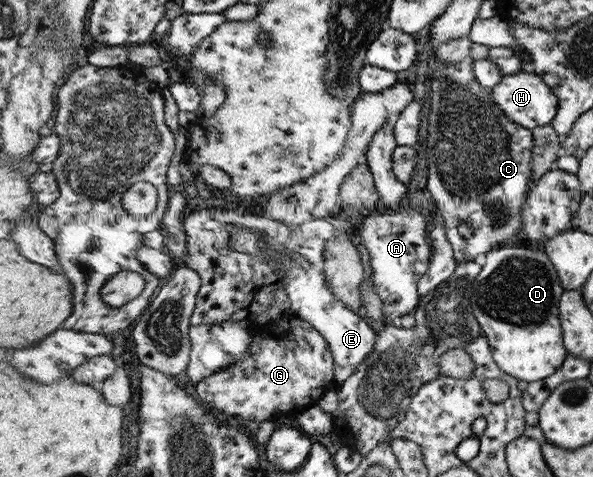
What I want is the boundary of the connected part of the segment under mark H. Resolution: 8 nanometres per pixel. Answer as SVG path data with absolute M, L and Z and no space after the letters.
M521 70L503 76L489 91L509 119L517 121L525 129L533 130L537 126L549 124L556 117L559 108L558 96L532 71Z

